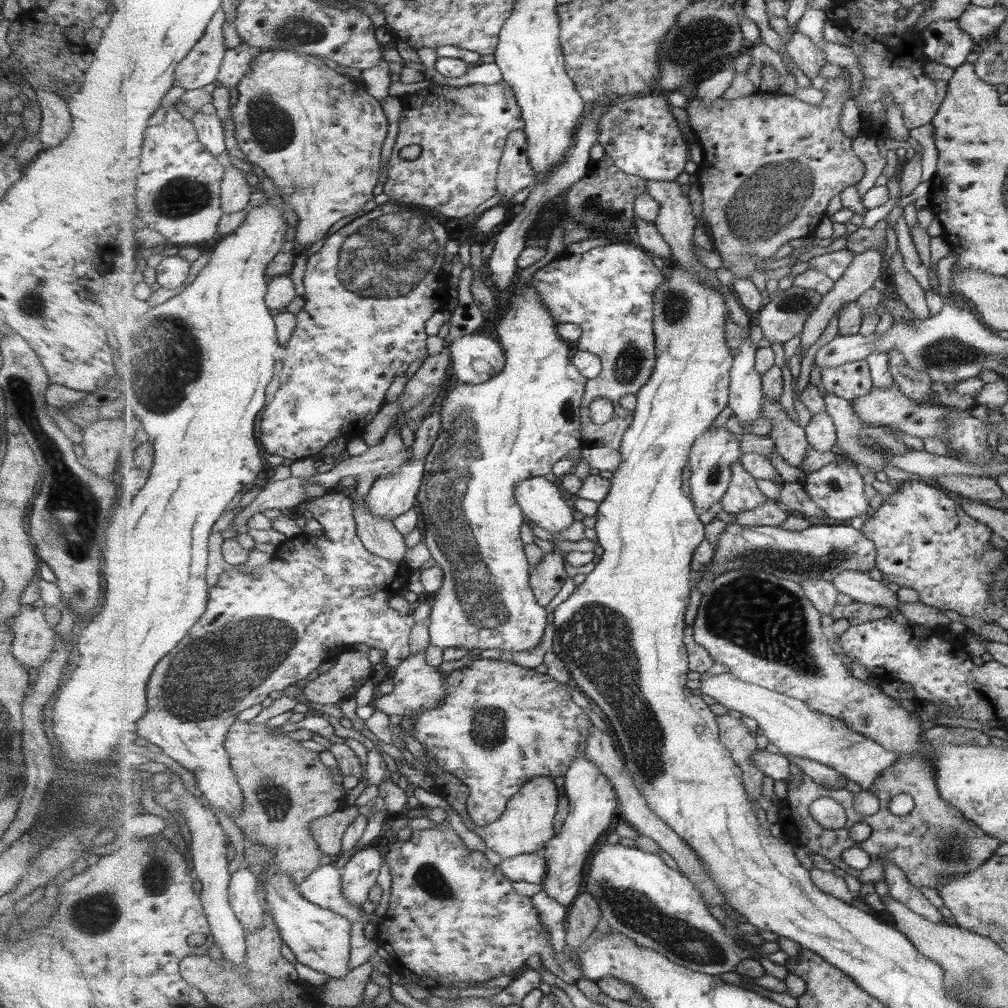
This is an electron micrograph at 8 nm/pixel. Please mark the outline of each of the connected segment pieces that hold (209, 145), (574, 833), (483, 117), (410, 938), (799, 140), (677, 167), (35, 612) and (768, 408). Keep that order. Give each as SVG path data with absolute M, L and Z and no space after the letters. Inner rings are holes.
M196 110L193 115L193 122L198 130L200 142L207 148L207 151L217 158L227 151L225 146L225 132L223 132L223 121L215 115L209 115Z
M586 754L578 756L564 776L566 796L570 800L570 815L555 838L552 838L543 850L547 861L547 878L542 882L544 890L559 904L570 907L583 888L585 866L591 856L593 846L599 844L599 838L609 830L609 826L619 817L617 791L613 792L614 783L610 781L599 767L593 764Z
M504 81L499 84L460 87L432 83L414 93L405 93L400 99L404 104L404 112L387 166L383 192L391 201L403 202L404 205L412 205L413 208L427 206L449 218L465 218L473 214L483 202L487 202L498 192L498 172L511 132L517 129L524 130L526 127L512 86ZM411 145L418 145L421 148L420 155L414 160L400 158L401 148Z
M448 821L432 829L414 830L410 839L393 843L385 859L392 876L391 894L388 909L377 924L376 941L388 952L393 972L417 987L430 990L452 982L480 983L519 974L535 954L539 954L545 969L563 982L576 984L584 978L569 955L554 949L551 931L542 923L531 897L519 894L500 867L491 864L483 852L471 850Z
M843 70L843 72L838 76L829 78L825 87L826 88L823 90L825 95L821 104L817 105L817 107L802 102L789 94L781 94L780 92L759 92L755 93L753 96L746 96L745 98L736 98L733 100L725 100L721 97L708 103L702 101L696 95L689 102L686 109L689 118L689 126L693 130L697 142L704 153L703 162L699 164L700 169L696 174L702 193L704 228L707 230L711 239L713 250L720 255L724 268L730 270L733 274L734 280L750 280L751 274L760 270L755 264L762 262L761 258L772 258L773 254L775 254L783 244L787 244L789 240L812 236L817 224L827 216L829 202L831 202L835 196L840 196L841 192L843 192L843 190L848 186L858 184L858 182L865 176L866 166L861 158L855 154L855 149L853 149L854 139L845 136L839 124L839 119L841 118L841 113L843 112L846 100L853 97L853 77L851 77L849 71Z
M644 94L617 100L598 122L599 145L627 174L643 180L675 181L689 158L689 144L671 112L667 94Z
M21 605L7 620L13 658L25 669L38 668L54 649L54 629L45 622L41 607Z
M765 396L761 417L770 418L773 430L769 436L775 441L776 450L794 467L799 467L809 453L811 444L808 441L806 430L801 428L797 421L791 420L789 414L780 403Z

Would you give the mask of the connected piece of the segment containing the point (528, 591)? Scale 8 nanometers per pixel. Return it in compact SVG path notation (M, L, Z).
M533 276L527 286L518 286L514 292L514 297L510 302L509 310L502 316L502 319L496 326L498 341L503 345L506 363L502 373L490 378L482 383L461 383L453 381L451 390L442 398L440 408L442 418L442 429L439 438L435 441L431 452L424 460L426 462L426 478L421 486L417 499L424 520L425 544L431 550L432 558L445 571L444 583L441 589L433 595L434 602L427 624L429 626L429 637L431 645L439 646L441 649L449 646L459 649L475 650L480 648L500 648L507 654L512 652L521 652L521 650L531 650L535 648L549 622L549 613L547 609L541 606L536 599L534 590L530 585L530 571L533 569L529 558L526 556L525 542L521 542L521 526L528 521L523 514L523 509L519 507L519 502L515 499L515 490L519 482L529 480L529 478L544 477L554 472L554 466L562 461L569 452L581 450L584 448L584 438L582 435L582 403L585 399L586 389L588 387L588 378L575 366L571 358L571 345L558 333L558 323L554 314L547 309L547 303L540 297L535 286L531 286Z

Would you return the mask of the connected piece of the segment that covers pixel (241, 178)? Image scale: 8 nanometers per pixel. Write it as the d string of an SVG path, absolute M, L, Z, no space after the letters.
M230 165L222 182L222 209L224 213L241 212L256 200L256 192L247 183L245 172Z

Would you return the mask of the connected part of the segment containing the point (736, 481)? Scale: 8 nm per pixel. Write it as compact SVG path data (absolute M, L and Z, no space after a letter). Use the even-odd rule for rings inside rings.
M735 461L733 466L733 480L722 499L722 509L731 515L739 515L743 512L757 510L759 506L767 504L765 494L759 490L757 480L753 478L751 471L743 464L743 461Z

